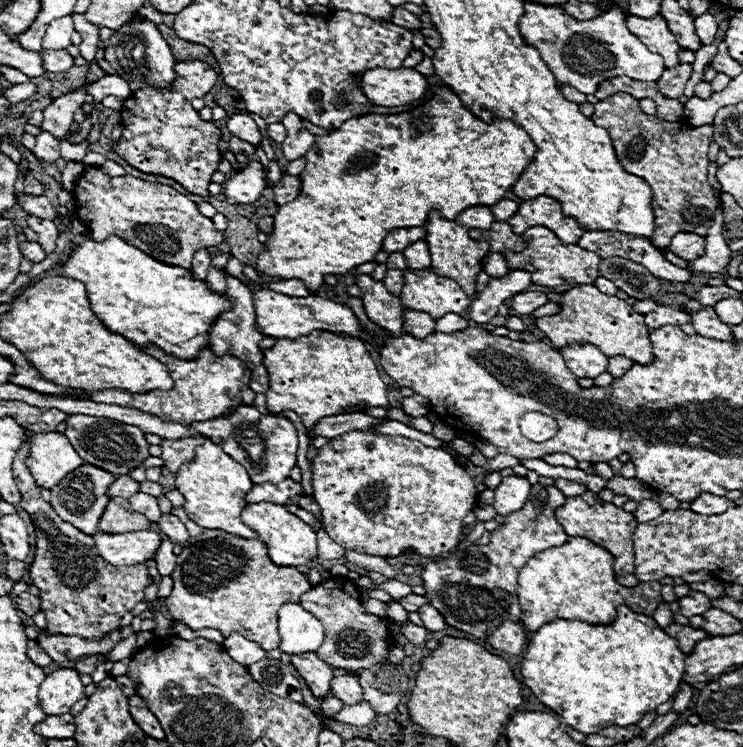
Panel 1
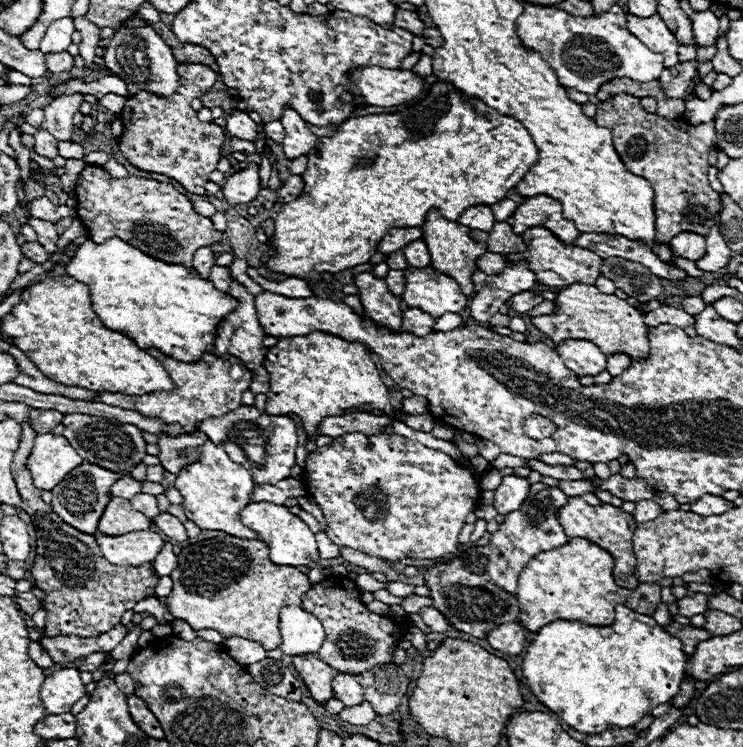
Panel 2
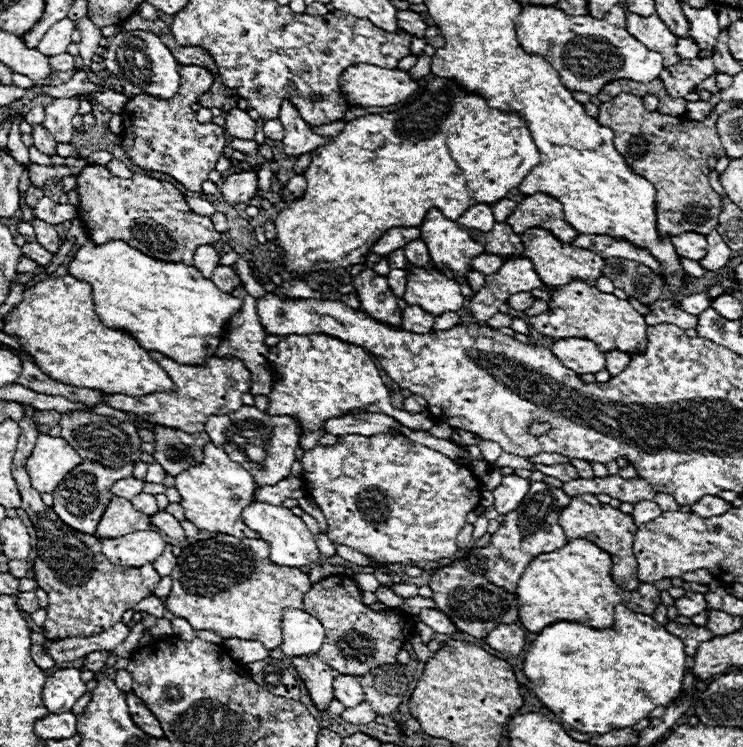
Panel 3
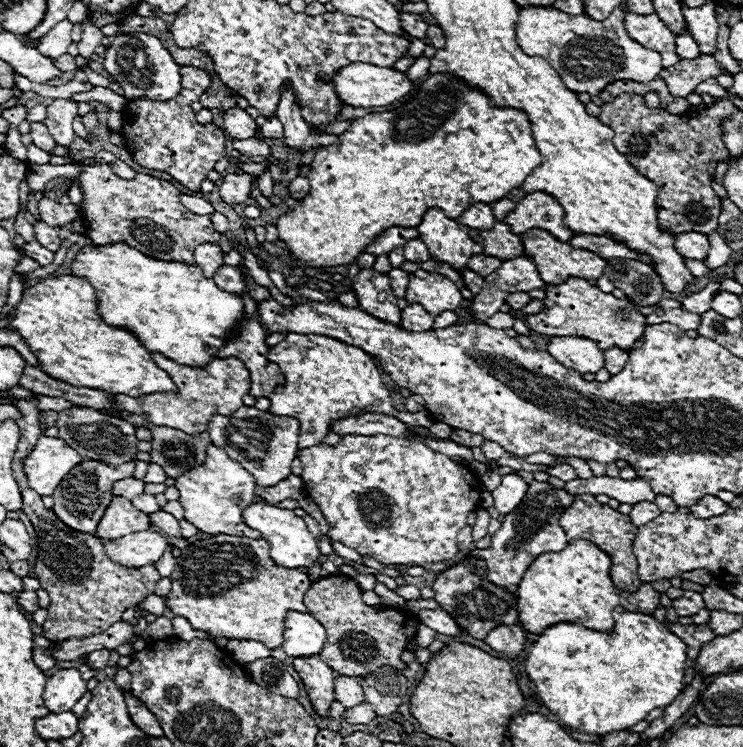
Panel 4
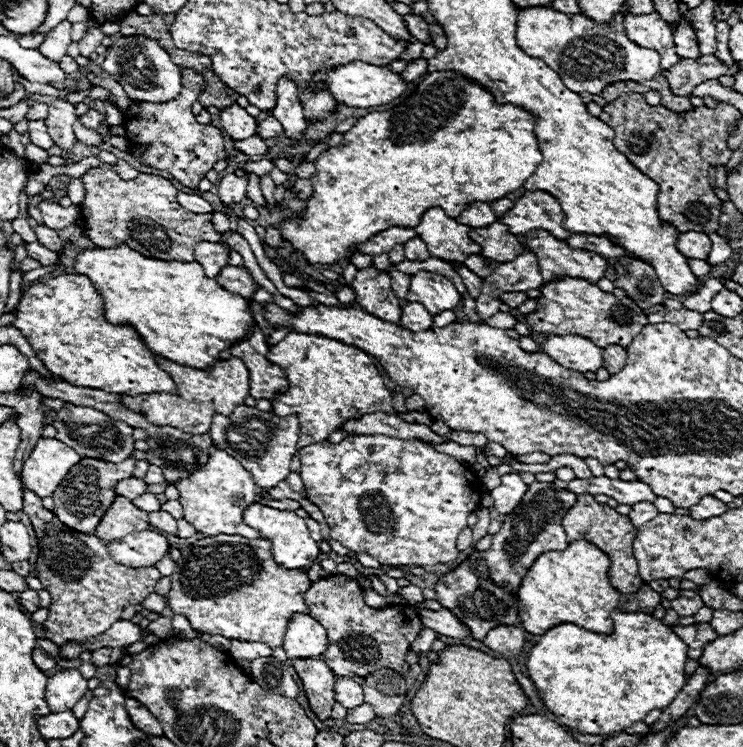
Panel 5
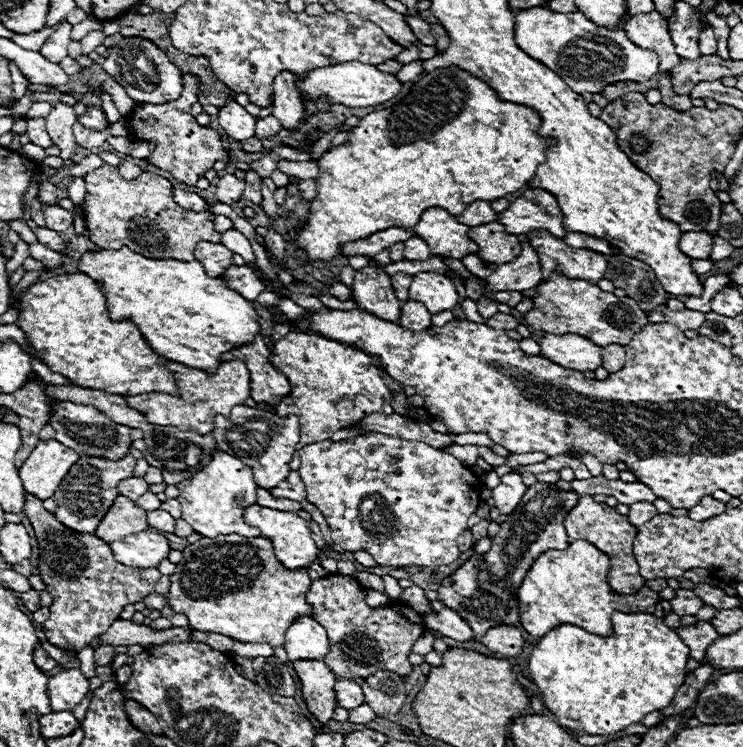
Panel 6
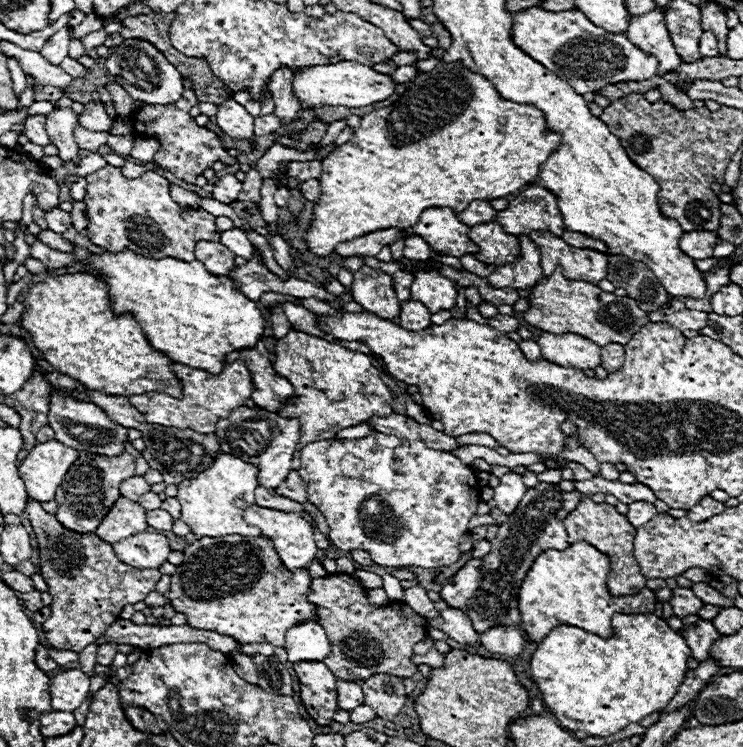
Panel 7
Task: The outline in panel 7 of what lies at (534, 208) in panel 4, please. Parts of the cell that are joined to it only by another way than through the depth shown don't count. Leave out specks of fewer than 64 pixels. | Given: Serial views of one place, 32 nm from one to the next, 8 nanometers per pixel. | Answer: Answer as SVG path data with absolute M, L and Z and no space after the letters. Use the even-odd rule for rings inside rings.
M530 184L520 196L516 196L506 210L496 214L496 224L508 234L530 234L534 230L548 230L562 236L564 224L556 204L556 196L546 188Z

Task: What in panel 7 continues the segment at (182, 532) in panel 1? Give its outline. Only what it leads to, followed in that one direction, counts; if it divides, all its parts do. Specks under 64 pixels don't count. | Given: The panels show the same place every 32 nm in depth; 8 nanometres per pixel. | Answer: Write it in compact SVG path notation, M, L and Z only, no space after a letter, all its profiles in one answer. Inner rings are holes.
M156 508L156 510L148 510L148 512L146 512L146 522L148 522L152 528L156 528L156 530L172 530L174 518L172 518L166 510Z

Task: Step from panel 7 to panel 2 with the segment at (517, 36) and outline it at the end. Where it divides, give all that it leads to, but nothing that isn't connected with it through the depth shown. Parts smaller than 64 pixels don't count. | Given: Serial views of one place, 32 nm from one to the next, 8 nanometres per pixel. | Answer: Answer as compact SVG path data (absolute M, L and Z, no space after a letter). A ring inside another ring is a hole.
M524 4L524 12L516 24L524 48L540 52L540 56L544 56L544 60L556 70L562 86L584 94L596 94L604 82L614 78L652 82L658 80L664 70L662 56L648 50L626 30L626 12L618 4L600 18L570 16L556 6Z

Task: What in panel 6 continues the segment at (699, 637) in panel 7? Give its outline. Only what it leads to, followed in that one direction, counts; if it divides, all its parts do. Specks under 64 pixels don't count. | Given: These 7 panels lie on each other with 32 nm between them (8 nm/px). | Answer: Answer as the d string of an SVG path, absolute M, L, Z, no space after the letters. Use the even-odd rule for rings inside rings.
M696 622L692 626L682 626L676 628L676 632L682 636L682 640L688 644L690 648L690 658L694 660L704 660L706 658L706 650L708 646L720 638L720 634L716 632L716 628L710 622Z

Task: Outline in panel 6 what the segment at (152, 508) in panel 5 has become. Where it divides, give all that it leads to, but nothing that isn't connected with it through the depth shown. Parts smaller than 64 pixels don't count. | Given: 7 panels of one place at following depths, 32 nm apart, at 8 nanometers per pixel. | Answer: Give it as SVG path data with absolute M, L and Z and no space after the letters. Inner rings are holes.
M146 492L144 496L140 496L138 500L136 500L136 504L140 506L140 508L144 508L146 512L150 512L150 510L156 510L156 508L160 508L160 500L158 500L158 496L156 494L152 494L152 492Z

